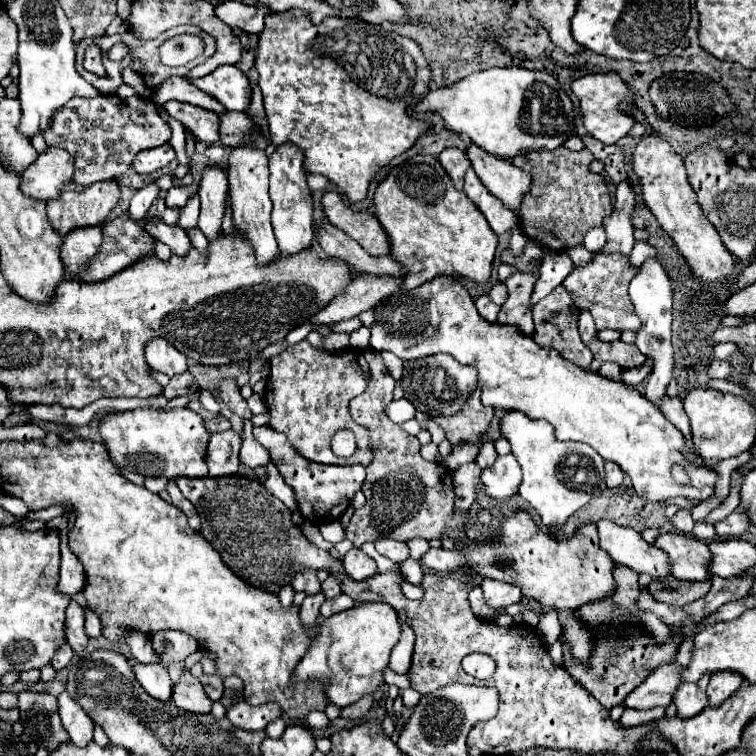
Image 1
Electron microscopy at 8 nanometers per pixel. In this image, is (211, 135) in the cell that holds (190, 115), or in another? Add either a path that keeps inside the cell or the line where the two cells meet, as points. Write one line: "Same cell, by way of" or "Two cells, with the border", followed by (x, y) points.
Same cell, by way of (198, 130)

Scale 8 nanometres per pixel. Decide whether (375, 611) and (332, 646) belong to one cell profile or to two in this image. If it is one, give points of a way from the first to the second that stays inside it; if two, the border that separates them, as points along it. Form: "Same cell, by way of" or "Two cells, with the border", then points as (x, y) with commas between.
Same cell, by way of (350, 632)

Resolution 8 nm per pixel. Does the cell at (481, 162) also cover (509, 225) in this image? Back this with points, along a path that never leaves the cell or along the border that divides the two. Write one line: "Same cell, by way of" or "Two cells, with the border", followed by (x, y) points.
Two cells, with the border (471, 167), (482, 181), (482, 184), (499, 201), (502, 201), (506, 208), (517, 213)

